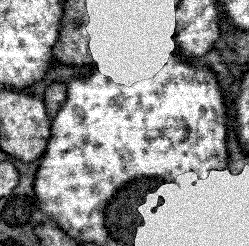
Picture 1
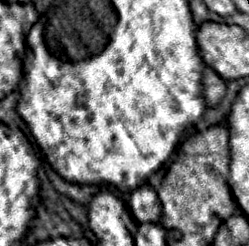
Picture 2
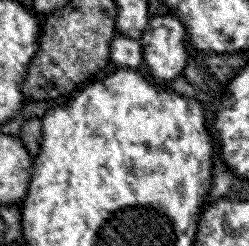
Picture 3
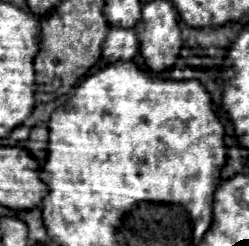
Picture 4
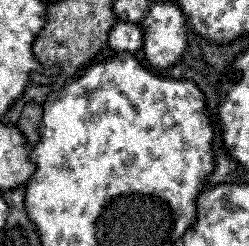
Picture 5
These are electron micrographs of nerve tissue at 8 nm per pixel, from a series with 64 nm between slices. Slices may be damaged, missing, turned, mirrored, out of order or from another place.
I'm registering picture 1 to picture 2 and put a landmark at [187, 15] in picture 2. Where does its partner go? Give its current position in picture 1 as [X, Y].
[42, 175]

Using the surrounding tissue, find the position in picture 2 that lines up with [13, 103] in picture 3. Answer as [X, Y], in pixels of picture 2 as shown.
[238, 112]

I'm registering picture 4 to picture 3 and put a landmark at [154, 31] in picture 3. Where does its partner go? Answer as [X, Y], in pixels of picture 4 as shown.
[148, 14]

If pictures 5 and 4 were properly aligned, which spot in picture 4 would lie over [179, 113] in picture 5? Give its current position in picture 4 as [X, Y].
[186, 112]

